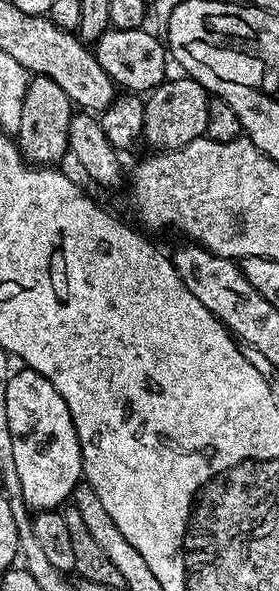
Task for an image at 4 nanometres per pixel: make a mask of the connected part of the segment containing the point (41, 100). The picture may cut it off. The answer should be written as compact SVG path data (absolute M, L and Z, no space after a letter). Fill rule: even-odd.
M31 75L24 93L24 109L20 109L20 129L16 132L18 151L27 164L39 169L50 169L62 158L67 158L70 149L70 118L76 114L68 93L52 81L52 77Z

